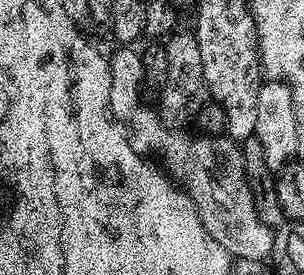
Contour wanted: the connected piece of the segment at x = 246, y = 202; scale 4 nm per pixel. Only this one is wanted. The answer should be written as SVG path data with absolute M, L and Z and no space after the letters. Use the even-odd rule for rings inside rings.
M124 44L110 54L108 67L110 68L110 104L109 110L115 121L126 127L127 133L132 140L132 146L139 150L145 156L153 156L157 150L162 148L162 152L170 158L170 164L185 182L188 184L192 194L195 195L196 202L199 203L204 222L207 222L208 230L229 250L236 251L236 254L242 254L244 257L256 258L268 252L269 235L268 226L261 226L259 219L256 218L256 200L254 192L248 183L246 176L246 164L244 163L244 152L241 143L237 139L229 138L224 134L201 134L193 132L188 128L177 128L175 125L164 121L163 117L155 109L148 106L140 106L140 86L145 85L144 65L140 59L140 50L131 45Z

